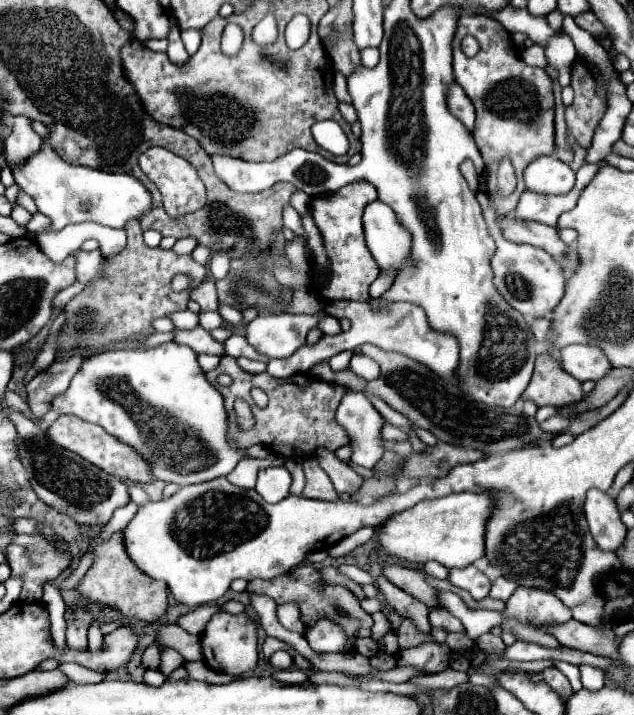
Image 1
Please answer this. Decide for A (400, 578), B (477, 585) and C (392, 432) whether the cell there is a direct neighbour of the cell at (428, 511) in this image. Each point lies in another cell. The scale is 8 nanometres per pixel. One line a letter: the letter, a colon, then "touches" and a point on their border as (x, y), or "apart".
A: touches (406, 563)
B: touches (462, 567)
C: apart

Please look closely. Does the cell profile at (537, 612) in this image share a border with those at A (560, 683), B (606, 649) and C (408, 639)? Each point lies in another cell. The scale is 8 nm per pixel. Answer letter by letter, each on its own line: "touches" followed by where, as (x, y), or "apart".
A: apart
B: touches (556, 622)
C: apart

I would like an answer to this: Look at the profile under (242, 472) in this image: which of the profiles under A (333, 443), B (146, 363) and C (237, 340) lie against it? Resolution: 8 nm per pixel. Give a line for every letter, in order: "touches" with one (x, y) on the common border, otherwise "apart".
A: touches (279, 454)
B: touches (235, 464)
C: apart

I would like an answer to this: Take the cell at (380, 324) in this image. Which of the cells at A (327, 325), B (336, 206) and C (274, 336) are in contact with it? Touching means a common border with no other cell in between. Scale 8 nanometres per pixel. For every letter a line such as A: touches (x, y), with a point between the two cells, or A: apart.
A: touches (331, 334)
B: touches (347, 299)
C: touches (288, 356)

